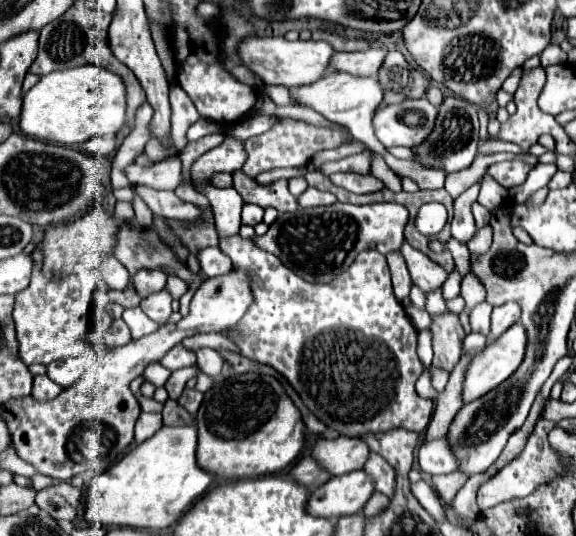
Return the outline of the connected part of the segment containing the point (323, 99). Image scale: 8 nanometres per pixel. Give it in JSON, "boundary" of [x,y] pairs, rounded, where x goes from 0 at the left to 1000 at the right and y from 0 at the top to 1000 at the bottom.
{"boundary":[[[568,134],[561,146],[554,146],[554,153],[543,153],[540,160],[519,160],[519,164],[502,164],[502,179],[512,194],[543,201],[547,209],[554,209],[557,216],[564,216],[568,224],[582,228],[582,231],[595,231],[609,243],[613,257],[637,269],[648,284],[655,287],[672,287],[668,276],[661,272],[661,265],[651,257],[651,246],[644,243],[644,216],[651,213],[651,201],[661,194],[665,175],[661,175],[661,160],[655,153],[651,142],[641,146],[616,146],[609,138],[589,138],[589,134]]]}

